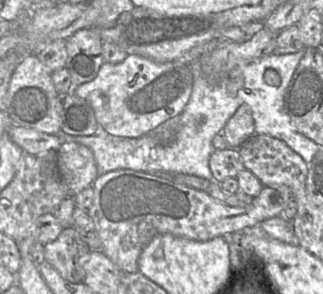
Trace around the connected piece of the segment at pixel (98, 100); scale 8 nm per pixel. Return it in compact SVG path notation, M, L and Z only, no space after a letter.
M129 54L117 64L104 62L97 76L72 91L92 107L100 132L119 137L140 137L181 114L190 100L194 75L186 59L156 62Z

